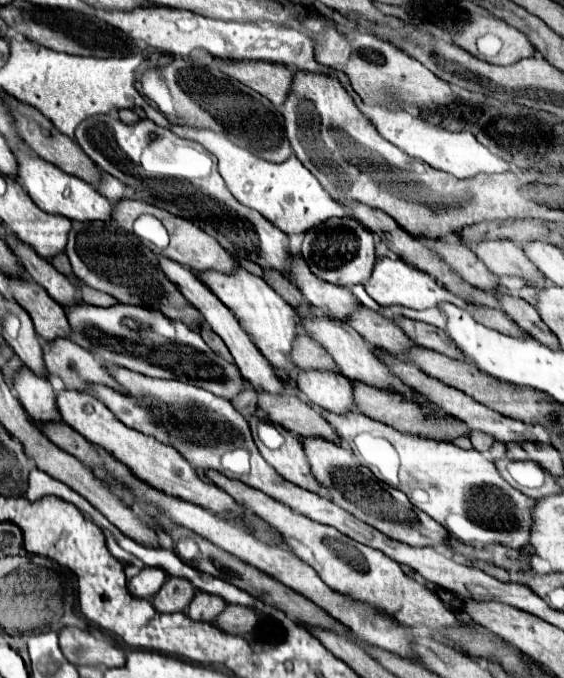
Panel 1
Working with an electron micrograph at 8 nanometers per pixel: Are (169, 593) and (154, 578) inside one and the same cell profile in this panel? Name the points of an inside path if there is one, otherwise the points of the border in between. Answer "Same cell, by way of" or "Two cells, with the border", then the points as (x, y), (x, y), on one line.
Two cells, with the border (151, 600), (159, 592), (159, 589), (161, 589), (163, 583), (166, 583), (168, 576)

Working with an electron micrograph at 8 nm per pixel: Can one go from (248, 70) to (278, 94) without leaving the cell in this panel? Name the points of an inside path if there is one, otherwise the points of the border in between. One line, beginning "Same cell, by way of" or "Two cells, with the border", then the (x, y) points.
Same cell, by way of (264, 86)

